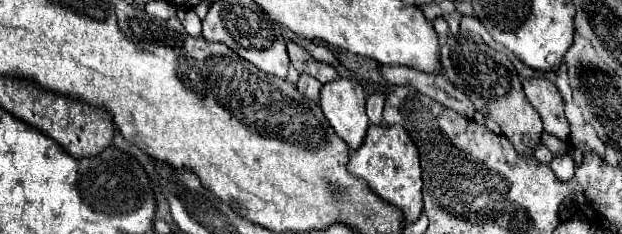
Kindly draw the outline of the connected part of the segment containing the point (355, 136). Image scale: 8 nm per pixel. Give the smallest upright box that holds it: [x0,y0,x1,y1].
[320,77,370,151]

